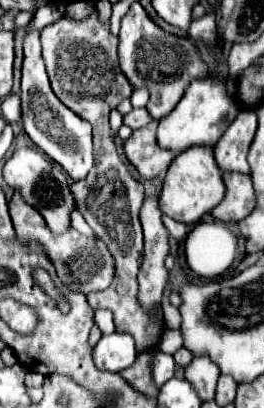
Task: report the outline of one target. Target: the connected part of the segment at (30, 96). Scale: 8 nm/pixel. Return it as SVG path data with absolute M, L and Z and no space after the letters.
M29 28L23 38L23 76L21 76L21 122L27 136L77 182L83 180L93 166L91 126L71 112L51 90L45 64L41 58L39 30Z

